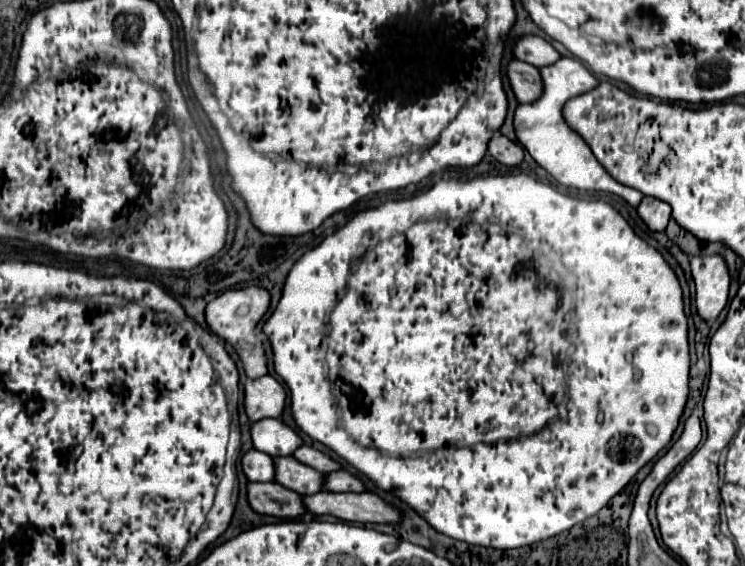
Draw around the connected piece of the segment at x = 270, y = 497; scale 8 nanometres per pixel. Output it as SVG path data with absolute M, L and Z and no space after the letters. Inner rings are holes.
M249 483L247 491L249 491L247 495L249 505L257 513L289 519L307 513L303 497L279 483Z

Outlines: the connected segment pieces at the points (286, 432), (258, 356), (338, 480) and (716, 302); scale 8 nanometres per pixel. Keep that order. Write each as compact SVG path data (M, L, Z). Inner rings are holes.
M261 419L253 423L251 437L253 437L255 449L271 457L293 455L295 447L303 445L303 439L299 437L299 433L279 419Z
M243 287L243 289L229 289L229 291L221 293L205 309L209 329L215 335L219 335L225 343L235 347L235 351L239 353L239 357L243 361L243 367L245 367L245 373L249 379L257 379L257 377L263 377L267 373L267 353L263 347L263 341L261 341L259 321L267 313L269 305L271 305L271 293L267 289Z
M335 471L327 475L325 481L325 489L327 491L351 491L351 493L363 493L365 491L365 483L349 473L349 471Z
M721 255L691 257L695 307L703 321L717 319L729 297L729 273Z

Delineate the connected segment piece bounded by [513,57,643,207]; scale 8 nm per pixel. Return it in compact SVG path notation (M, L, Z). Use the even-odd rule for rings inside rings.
M561 57L557 63L541 67L541 77L545 81L545 91L541 99L537 99L531 105L519 105L515 111L513 127L517 133L519 143L529 151L529 155L561 185L575 187L581 191L607 191L623 197L631 207L637 207L643 199L643 193L629 189L621 183L617 183L595 159L589 145L583 141L579 133L575 133L563 119L563 105L593 87L599 85L599 79L585 69L585 65L573 57Z

